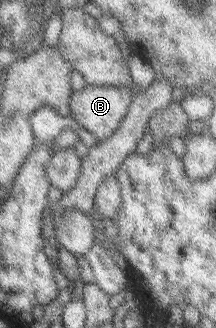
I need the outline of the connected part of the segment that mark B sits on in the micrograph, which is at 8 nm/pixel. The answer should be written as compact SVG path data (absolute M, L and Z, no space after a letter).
M85 85L68 96L68 109L78 126L98 142L115 132L131 99L127 88Z

